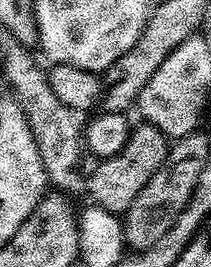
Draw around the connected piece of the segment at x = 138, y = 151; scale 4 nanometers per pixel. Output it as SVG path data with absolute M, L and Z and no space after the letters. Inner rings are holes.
M147 122L137 123L132 129L130 138L126 138L126 146L122 146L118 154L99 161L95 165L97 168L86 176L86 192L88 188L88 196L92 199L89 201L95 207L107 212L117 214L128 212L134 198L142 194L146 182L150 182L150 178L154 178L154 174L158 174L160 167L169 159L170 137L162 134L158 126Z

